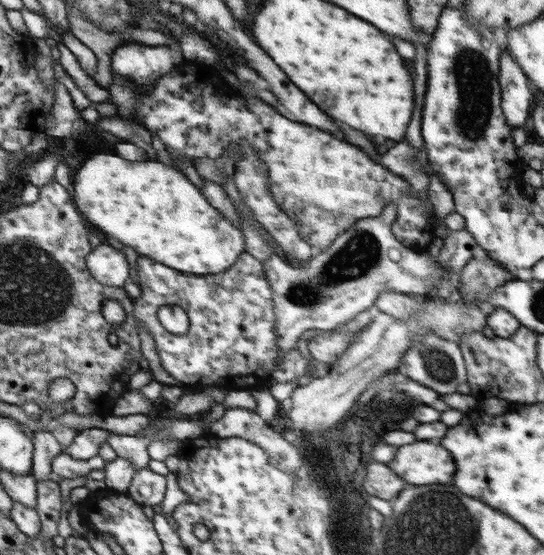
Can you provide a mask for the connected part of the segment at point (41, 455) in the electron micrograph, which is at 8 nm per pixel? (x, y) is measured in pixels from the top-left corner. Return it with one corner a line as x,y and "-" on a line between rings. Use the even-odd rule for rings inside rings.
40,430
34,436
35,441
35,465
33,466
34,477
37,480
50,480
53,472
54,460
64,454
64,446
58,437
50,431

